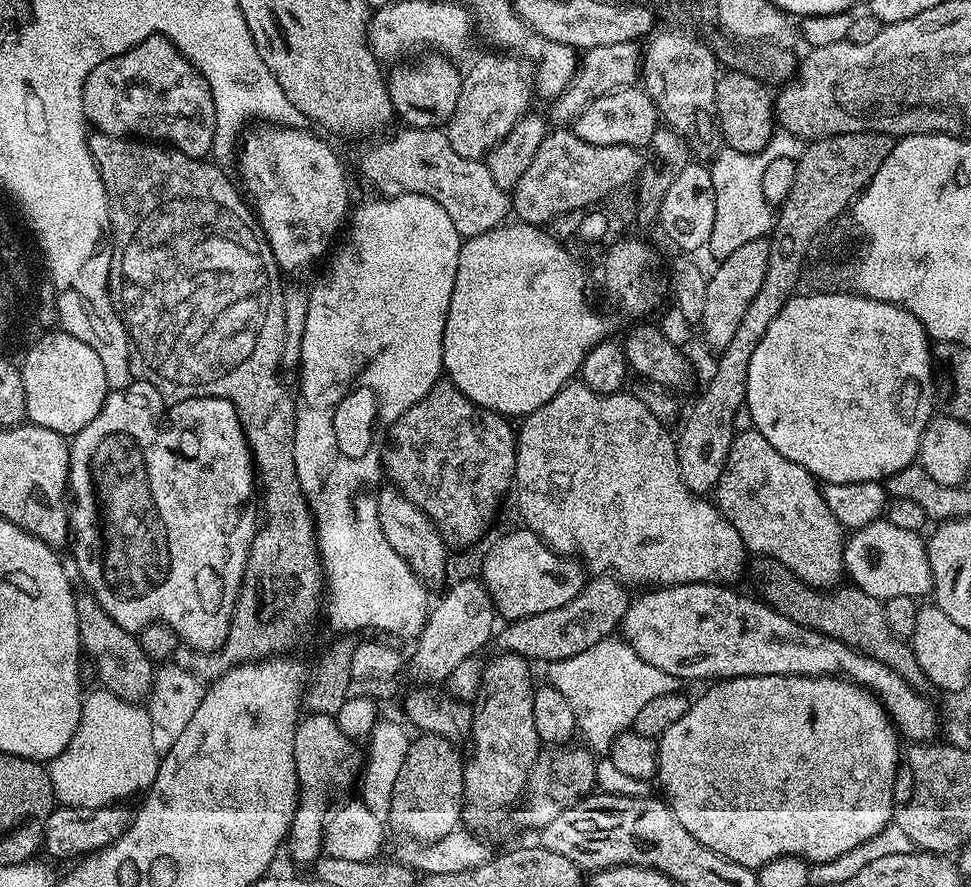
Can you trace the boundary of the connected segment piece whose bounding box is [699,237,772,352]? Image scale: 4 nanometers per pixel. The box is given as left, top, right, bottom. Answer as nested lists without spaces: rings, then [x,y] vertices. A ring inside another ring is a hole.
[[[767,237],[747,242],[726,258],[721,259],[714,274],[709,275],[705,309],[702,310],[699,327],[705,342],[714,352],[719,352],[730,344],[739,323],[742,322],[742,315],[746,314],[747,306],[750,306],[750,302],[765,281],[771,246],[772,243]]]

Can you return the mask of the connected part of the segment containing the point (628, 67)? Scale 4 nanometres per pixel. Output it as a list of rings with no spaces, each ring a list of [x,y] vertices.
[[[637,41],[587,49],[577,63],[576,71],[572,73],[566,90],[549,103],[549,121],[556,126],[569,125],[590,101],[607,96],[619,88],[631,87],[637,81],[641,62],[642,52]]]

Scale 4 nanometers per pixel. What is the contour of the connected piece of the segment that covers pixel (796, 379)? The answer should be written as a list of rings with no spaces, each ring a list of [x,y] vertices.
[[[831,290],[812,292],[809,296],[793,294],[782,306],[782,310],[770,322],[770,330],[762,334],[758,346],[754,346],[754,358],[750,358],[750,370],[746,382],[746,413],[752,419],[751,427],[778,450],[790,462],[802,466],[817,481],[824,484],[845,484],[846,482],[884,482],[888,476],[914,464],[920,451],[922,434],[934,415],[934,373],[932,371],[932,344],[922,322],[914,318],[905,308],[891,304],[888,300],[867,300],[852,292]]]

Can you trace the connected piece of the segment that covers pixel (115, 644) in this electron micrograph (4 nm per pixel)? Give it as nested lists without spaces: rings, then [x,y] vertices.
[[[90,594],[77,595],[76,609],[80,646],[87,659],[88,656],[92,659],[92,668],[100,679],[99,687],[122,700],[147,701],[152,692],[154,662],[142,654],[139,639],[133,633],[122,630],[122,626],[118,626],[118,622],[114,622],[114,618],[110,618],[110,614],[106,614],[106,610],[102,610],[102,606]]]

